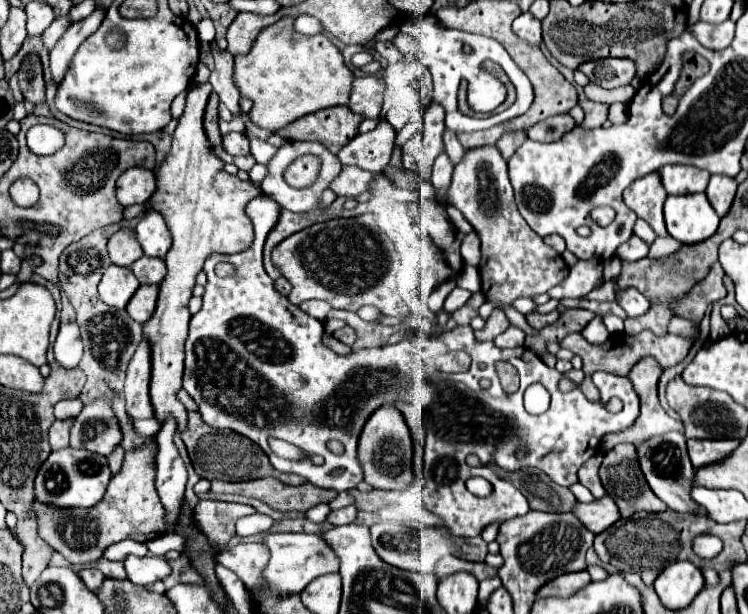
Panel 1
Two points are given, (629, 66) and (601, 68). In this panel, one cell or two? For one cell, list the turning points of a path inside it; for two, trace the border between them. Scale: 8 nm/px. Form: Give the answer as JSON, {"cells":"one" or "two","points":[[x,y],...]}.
{"cells":"one","points":[[615,65]]}

